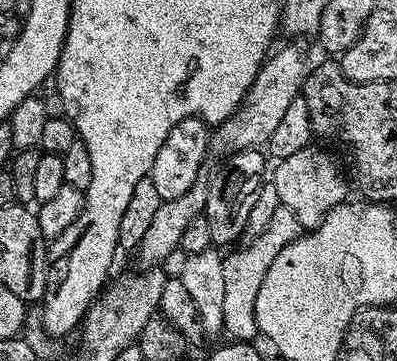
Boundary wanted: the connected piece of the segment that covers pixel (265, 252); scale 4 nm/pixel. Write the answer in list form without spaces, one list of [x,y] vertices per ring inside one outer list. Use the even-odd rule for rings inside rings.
[[[285,205],[278,207],[275,215],[271,215],[271,223],[267,223],[267,227],[252,238],[246,249],[239,249],[230,257],[226,256],[223,260],[223,323],[225,324],[224,332],[230,333],[237,340],[237,343],[249,343],[258,336],[259,330],[257,320],[253,312],[255,311],[255,299],[259,295],[259,287],[263,287],[263,279],[267,279],[267,271],[271,267],[271,263],[275,263],[275,255],[279,255],[279,251],[283,251],[283,247],[290,245],[296,237],[302,232],[299,219],[295,219],[295,215]]]

